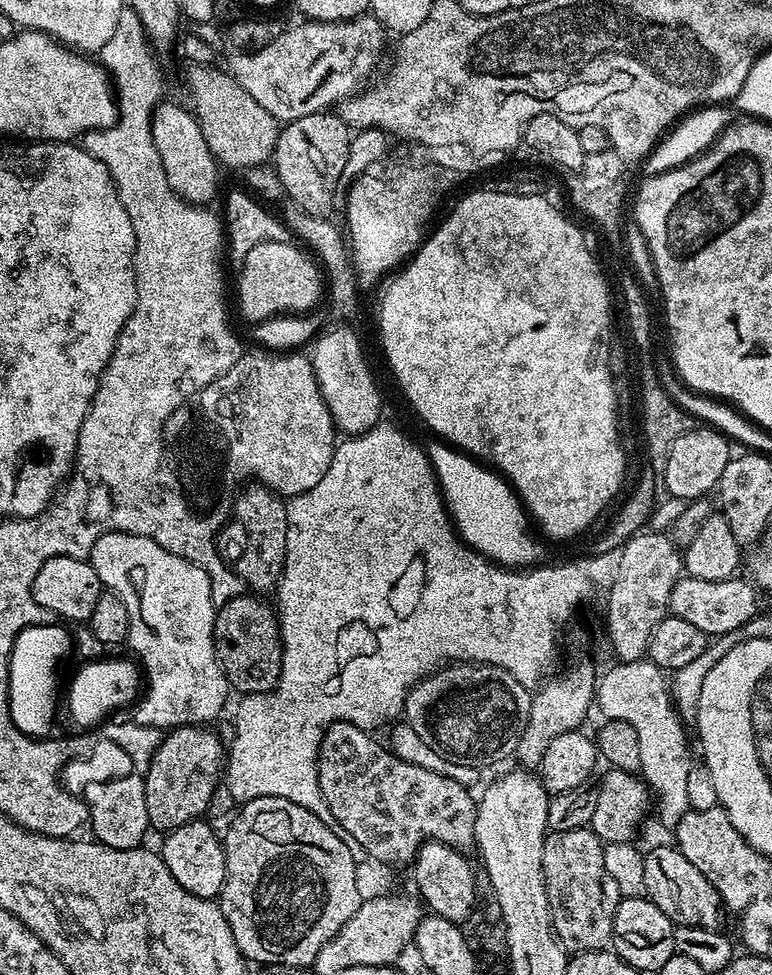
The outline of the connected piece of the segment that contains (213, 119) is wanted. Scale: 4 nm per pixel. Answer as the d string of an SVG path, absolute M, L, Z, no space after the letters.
M192 66L188 70L188 84L192 87L192 100L196 103L194 115L200 124L202 138L206 138L206 146L210 146L212 157L223 167L225 164L228 168L240 168L240 170L267 165L273 159L276 140L280 136L281 125L277 120L242 88L230 71L219 72L216 66Z

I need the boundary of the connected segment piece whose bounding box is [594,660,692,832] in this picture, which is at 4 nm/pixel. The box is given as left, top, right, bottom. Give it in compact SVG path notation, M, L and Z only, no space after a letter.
M623 661L614 665L597 683L596 708L606 720L628 722L636 732L640 753L640 774L658 800L656 818L674 832L689 811L686 789L692 762L688 760L685 725L671 699L670 686L663 671L649 661Z

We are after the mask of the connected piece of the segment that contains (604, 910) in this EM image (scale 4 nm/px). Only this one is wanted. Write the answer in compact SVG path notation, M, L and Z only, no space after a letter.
M591 827L549 831L542 850L542 874L552 916L552 930L560 947L568 954L603 949L612 939L612 919L622 897L614 886L614 878L606 874L602 862L604 844Z

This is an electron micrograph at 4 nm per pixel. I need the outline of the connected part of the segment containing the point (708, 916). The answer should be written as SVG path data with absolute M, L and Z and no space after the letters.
M671 846L645 852L644 865L646 866L646 886L644 891L647 899L652 900L654 906L658 906L658 910L662 910L662 914L666 914L666 918L672 920L673 925L714 929L721 927L720 912L722 913L722 901L719 894L716 893L710 881L691 862L686 862L686 858L681 854L679 848Z

